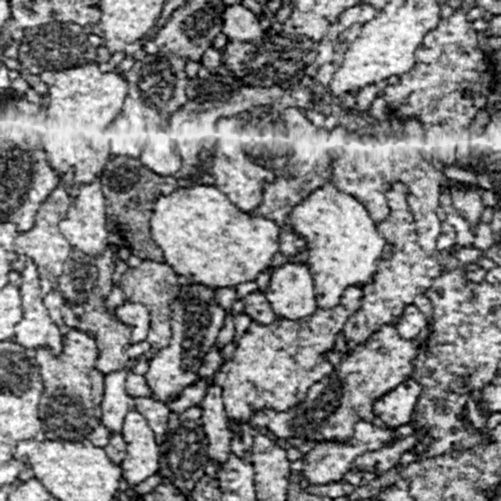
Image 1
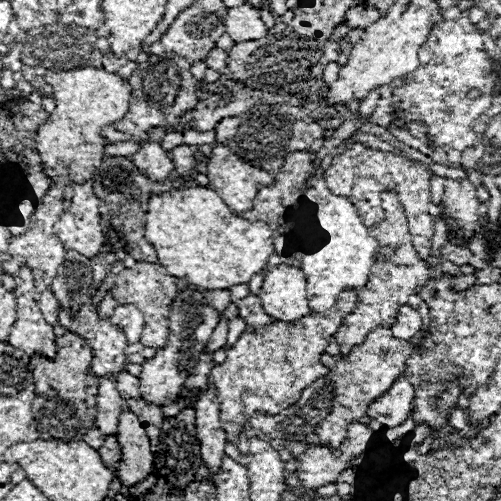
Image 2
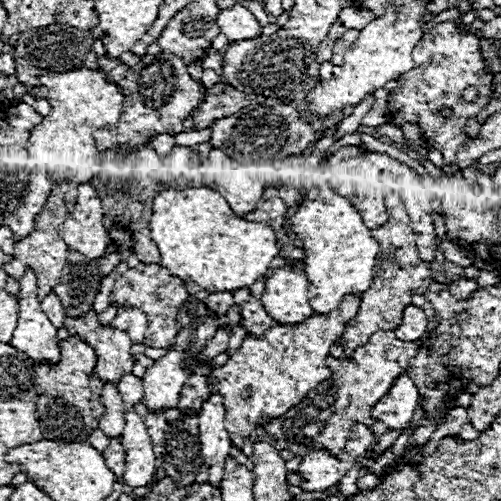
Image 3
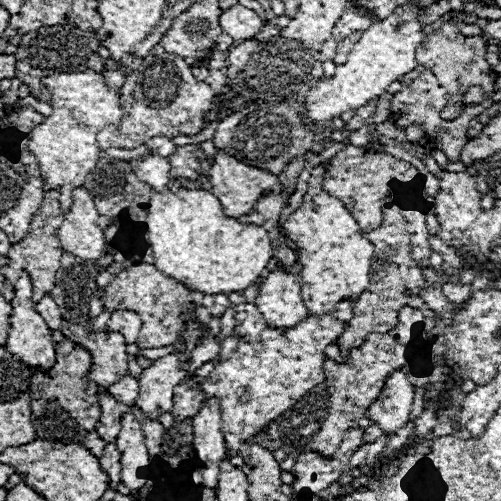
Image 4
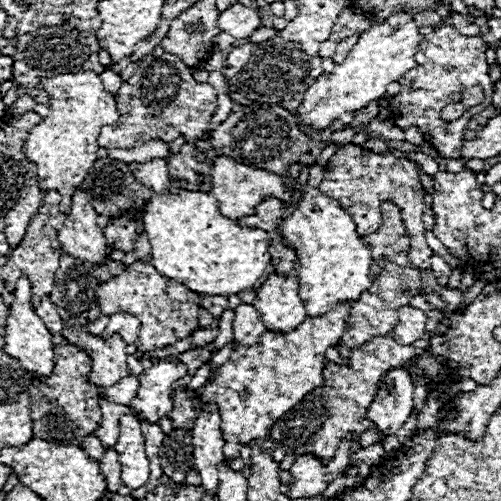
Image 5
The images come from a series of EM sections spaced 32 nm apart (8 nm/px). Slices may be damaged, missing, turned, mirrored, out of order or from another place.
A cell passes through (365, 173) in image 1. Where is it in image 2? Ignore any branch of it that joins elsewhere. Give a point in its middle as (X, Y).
(362, 175)

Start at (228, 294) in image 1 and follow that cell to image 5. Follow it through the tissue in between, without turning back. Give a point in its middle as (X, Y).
(215, 306)

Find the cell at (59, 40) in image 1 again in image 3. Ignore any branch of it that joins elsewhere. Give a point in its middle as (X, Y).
(59, 47)

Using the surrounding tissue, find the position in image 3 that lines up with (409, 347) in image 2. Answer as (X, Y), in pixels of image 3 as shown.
(413, 347)

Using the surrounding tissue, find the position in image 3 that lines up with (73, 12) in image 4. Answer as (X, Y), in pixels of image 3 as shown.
(69, 12)

